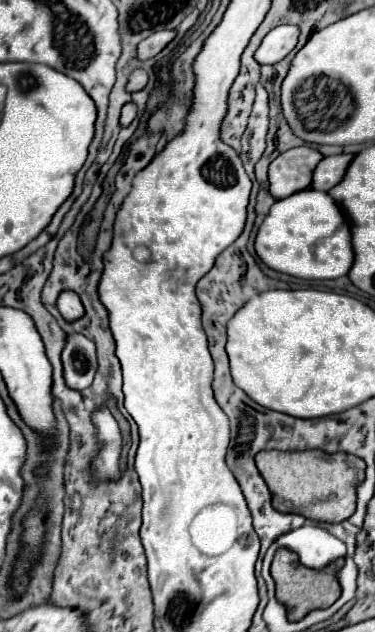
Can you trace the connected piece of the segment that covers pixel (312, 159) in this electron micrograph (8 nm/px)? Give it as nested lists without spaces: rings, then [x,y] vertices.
[[[309,145],[293,147],[281,153],[269,165],[269,191],[273,197],[283,199],[311,185],[313,169],[323,159],[319,151]]]

